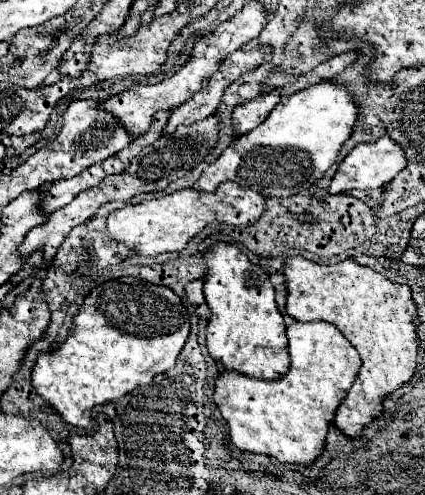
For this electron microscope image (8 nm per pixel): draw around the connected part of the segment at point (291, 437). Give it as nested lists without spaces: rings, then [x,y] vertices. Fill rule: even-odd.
[[[293,321],[287,327],[289,335],[289,371],[279,379],[255,379],[249,375],[241,375],[239,371],[219,371],[217,387],[213,401],[219,407],[223,419],[229,425],[229,437],[235,447],[249,453],[265,453],[275,457],[281,463],[299,463],[309,465],[323,449],[325,435],[329,423],[333,423],[333,415],[341,399],[347,395],[359,367],[361,359],[353,345],[343,337],[343,333],[327,321]]]

